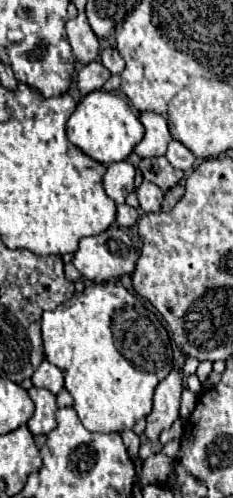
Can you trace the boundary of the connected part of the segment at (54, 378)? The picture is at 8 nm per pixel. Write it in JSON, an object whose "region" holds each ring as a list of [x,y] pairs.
{"region":[[[44,360],[40,368],[34,372],[32,382],[36,388],[46,388],[52,394],[58,394],[60,390],[64,390],[64,374],[60,372],[60,368],[50,364],[48,360]]]}

